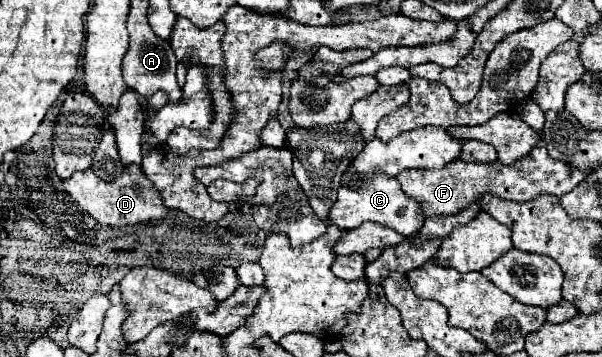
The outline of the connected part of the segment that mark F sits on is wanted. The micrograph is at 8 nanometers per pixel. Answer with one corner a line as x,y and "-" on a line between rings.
536,145
528,155
524,155
512,165
498,163
498,175
492,163
466,163
462,159
456,159
448,163
444,169
406,169
396,179
402,191
406,193
406,197
420,203
424,217
438,217
438,215
446,217
464,211
484,195
496,195
498,199
516,201
516,203
526,203
542,193
562,197
568,191
572,191
572,187
580,183
584,177
586,175
582,171
568,167
558,159
552,159
544,145

